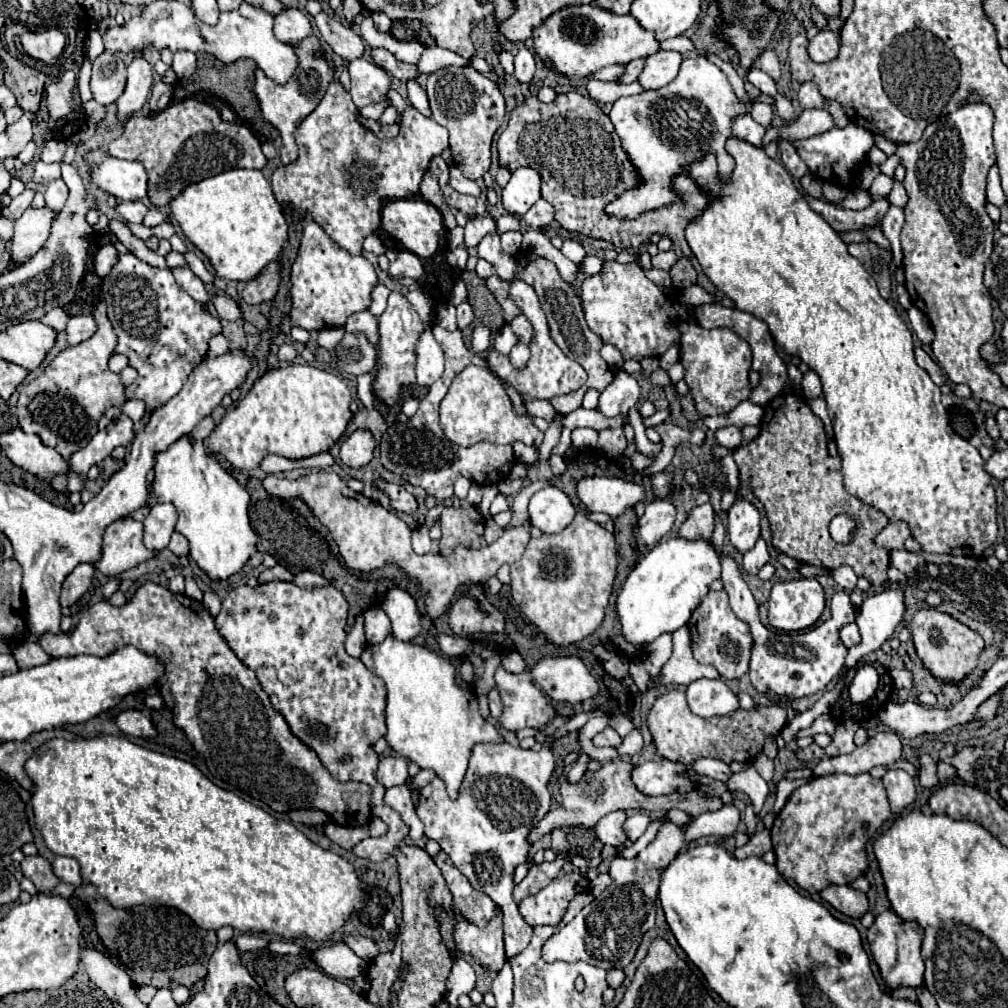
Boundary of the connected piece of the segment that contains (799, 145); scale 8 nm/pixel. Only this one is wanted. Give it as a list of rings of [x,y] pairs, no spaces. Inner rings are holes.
[[[848,123],[844,129],[832,127],[826,133],[820,133],[820,135],[808,137],[808,139],[792,141],[792,145],[796,147],[798,155],[808,165],[812,175],[816,175],[818,179],[828,181],[828,183],[836,183],[836,185],[842,185],[842,187],[854,187],[858,171],[866,165],[866,161],[868,161],[866,155],[874,147],[874,135],[872,135],[872,131],[868,131],[860,125]]]

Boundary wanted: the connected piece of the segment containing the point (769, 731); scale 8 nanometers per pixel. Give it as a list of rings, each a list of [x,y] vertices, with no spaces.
[[[672,689],[666,695],[660,695],[646,719],[646,725],[654,739],[656,753],[664,759],[682,765],[692,765],[692,761],[702,757],[720,759],[728,765],[734,761],[750,763],[762,751],[766,737],[780,735],[786,723],[788,723],[786,709],[780,705],[756,705],[754,709],[738,709],[736,713],[724,717],[702,719],[688,709],[684,691],[680,689]]]

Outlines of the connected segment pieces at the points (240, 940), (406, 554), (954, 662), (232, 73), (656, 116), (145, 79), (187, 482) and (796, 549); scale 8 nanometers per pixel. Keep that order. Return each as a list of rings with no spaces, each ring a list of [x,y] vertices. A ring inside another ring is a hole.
[[[242,933],[234,939],[234,945],[238,947],[240,953],[246,953],[246,951],[254,951],[254,947],[266,947],[266,941],[262,937],[256,937],[252,933]]]
[[[334,471],[308,473],[304,475],[304,479],[284,479],[276,475],[268,475],[264,479],[264,489],[280,499],[296,499],[304,493],[304,503],[310,507],[314,517],[324,527],[328,527],[348,567],[358,571],[372,571],[372,569],[384,567],[387,563],[398,565],[410,581],[420,585],[420,591],[424,595],[424,607],[432,621],[448,611],[458,585],[470,583],[470,581],[486,583],[492,575],[496,575],[500,565],[504,563],[512,565],[514,561],[518,561],[524,555],[524,549],[530,541],[532,525],[530,521],[526,521],[524,525],[504,529],[504,535],[496,539],[492,545],[486,545],[484,549],[458,547],[450,557],[442,557],[434,553],[416,555],[412,549],[410,527],[394,513],[386,511],[380,503],[372,501],[363,494],[354,493],[346,485],[346,479]]]
[[[920,609],[908,625],[912,633],[912,643],[916,647],[916,655],[922,661],[924,669],[942,683],[962,683],[978,665],[978,657],[984,649],[982,637],[970,627],[962,625],[954,617],[938,611],[938,609]]]
[[[200,53],[200,63],[198,63],[198,69],[196,69],[196,85],[200,89],[206,89],[208,93],[228,101],[232,105],[232,109],[250,125],[250,129],[260,137],[260,141],[274,141],[280,133],[276,127],[272,127],[270,123],[266,123],[262,119],[262,113],[260,113],[260,105],[252,93],[252,87],[254,87],[254,71],[256,71],[256,63],[252,59],[238,59],[230,65],[224,65],[220,63],[218,59],[214,59],[212,55],[206,55],[206,53]]]
[[[702,55],[684,59],[678,77],[666,87],[656,91],[642,91],[640,95],[620,97],[612,105],[608,117],[624,145],[624,151],[628,153],[628,159],[636,169],[638,183],[634,189],[628,189],[620,197],[612,199],[604,211],[610,217],[636,219],[646,211],[680,201],[680,195],[672,187],[672,179],[686,173],[688,165],[702,161],[710,153],[716,155],[720,181],[730,181],[734,157],[726,153],[724,143],[728,137],[732,137],[734,119],[750,113],[750,109],[750,105],[742,103],[734,95],[726,75]],[[690,101],[698,105],[690,105]],[[686,103],[688,107],[696,109],[692,119],[686,113]]]
[[[134,57],[128,65],[128,81],[126,89],[118,99],[118,115],[132,115],[134,111],[140,111],[146,103],[146,97],[152,89],[152,65],[142,57]]]
[[[180,437],[176,443],[172,443],[164,453],[158,453],[156,457],[156,479],[152,483],[156,501],[172,503],[178,511],[178,523],[176,531],[182,533],[188,543],[190,543],[190,557],[196,561],[196,565],[212,579],[212,581],[222,581],[238,573],[248,559],[256,553],[256,533],[250,527],[248,521],[248,503],[250,495],[248,491],[226,471],[220,467],[220,463],[210,457],[202,445],[202,441],[192,441],[188,437]]]
[[[782,393],[776,399],[772,399],[764,407],[760,435],[754,441],[750,441],[748,445],[742,445],[738,449],[726,449],[726,447],[718,447],[718,445],[712,447],[714,461],[722,459],[728,453],[734,455],[734,459],[740,467],[742,485],[752,489],[754,495],[764,505],[764,511],[768,515],[768,523],[770,523],[770,531],[772,531],[772,545],[778,551],[786,553],[788,557],[792,557],[796,561],[802,561],[802,563],[808,563],[814,567],[824,567],[824,569],[838,569],[842,565],[850,565],[858,577],[866,577],[872,583],[870,585],[872,589],[890,583],[888,575],[886,575],[886,569],[890,563],[888,551],[874,545],[874,537],[886,527],[888,519],[884,517],[884,513],[876,511],[870,505],[864,505],[860,499],[856,499],[844,491],[842,473],[840,473],[840,457],[832,457],[828,453],[824,425],[820,421],[820,417],[816,417],[812,413],[808,403],[804,399],[800,399],[800,395]],[[842,513],[852,515],[856,519],[856,529],[848,543],[836,543],[828,533],[828,525],[830,525],[832,517],[842,515]]]

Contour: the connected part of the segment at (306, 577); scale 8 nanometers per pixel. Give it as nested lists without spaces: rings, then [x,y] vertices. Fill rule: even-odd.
[[[302,571],[294,577],[294,583],[302,589],[318,589],[318,587],[328,585],[328,579],[318,575],[318,573],[312,573],[312,571]]]

